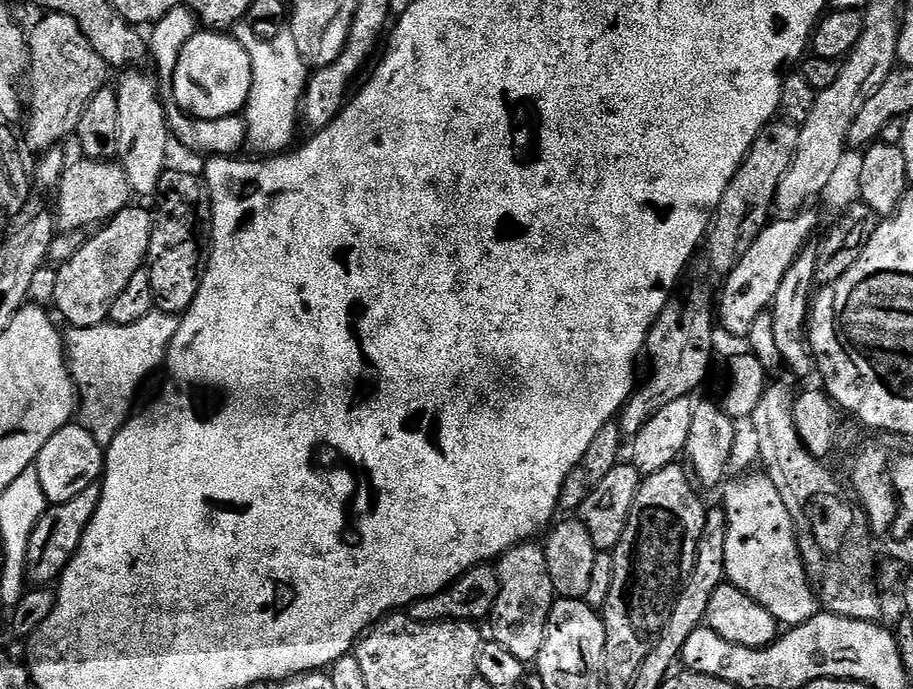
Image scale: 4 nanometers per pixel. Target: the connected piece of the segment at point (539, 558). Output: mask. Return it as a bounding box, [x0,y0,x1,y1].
[490,542,554,666]

